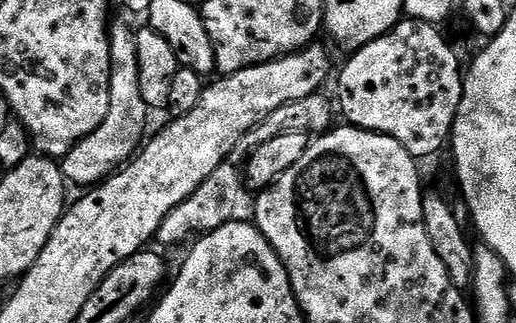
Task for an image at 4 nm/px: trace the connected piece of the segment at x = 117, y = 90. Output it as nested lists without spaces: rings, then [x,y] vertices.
[[[113,22],[108,28],[110,41],[110,109],[106,109],[106,121],[94,129],[82,141],[78,141],[62,156],[64,178],[69,184],[77,183],[80,189],[99,185],[110,175],[115,175],[139,152],[145,142],[144,130],[148,127],[150,108],[142,101],[142,77],[138,65],[136,31],[124,23]]]

